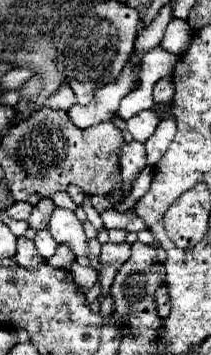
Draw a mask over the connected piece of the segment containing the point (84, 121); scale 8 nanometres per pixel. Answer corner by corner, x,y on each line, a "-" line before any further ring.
129,63
117,83
105,85
97,89
95,97
89,105
73,105
67,115
79,129
87,129
101,121
109,121
109,115
115,115
119,109
119,101
133,89
133,71
129,71

